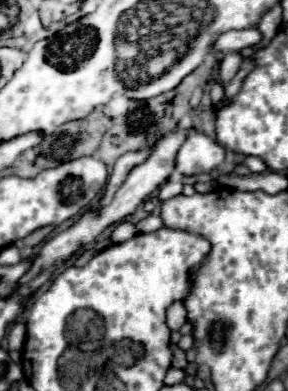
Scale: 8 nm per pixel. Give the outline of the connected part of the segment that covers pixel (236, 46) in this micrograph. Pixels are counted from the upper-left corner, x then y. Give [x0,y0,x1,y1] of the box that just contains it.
[215,28,263,54]

